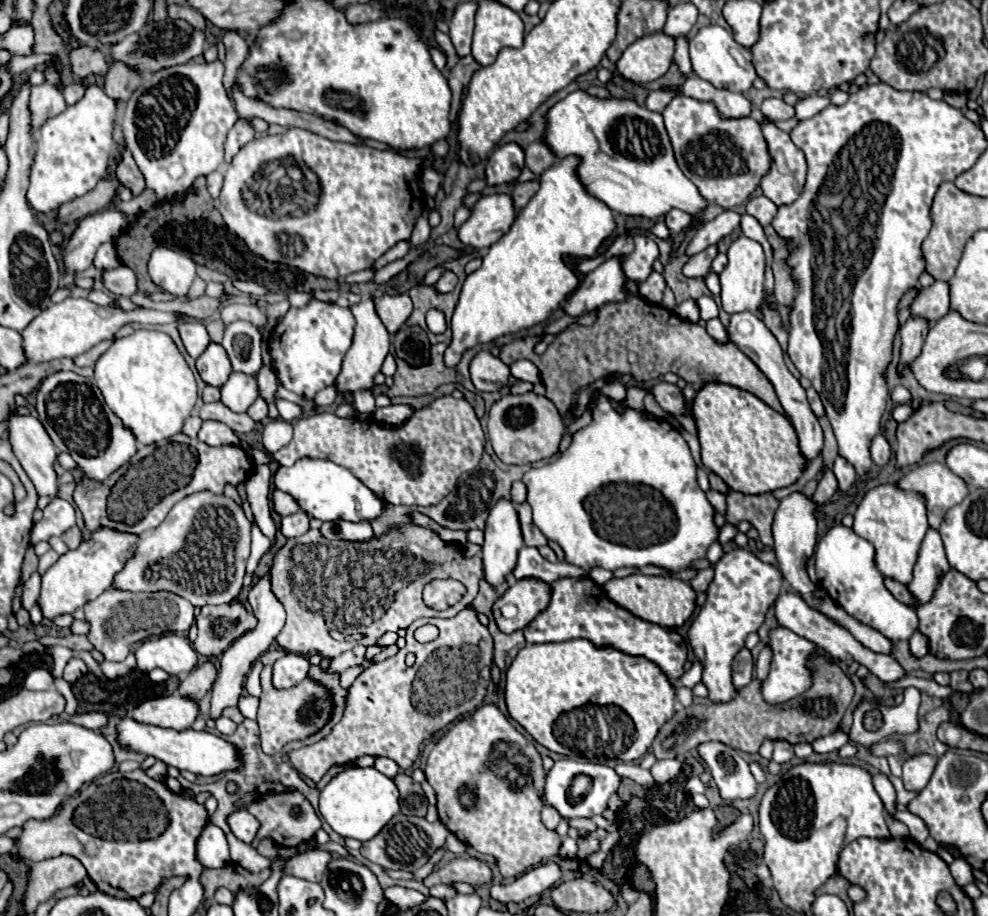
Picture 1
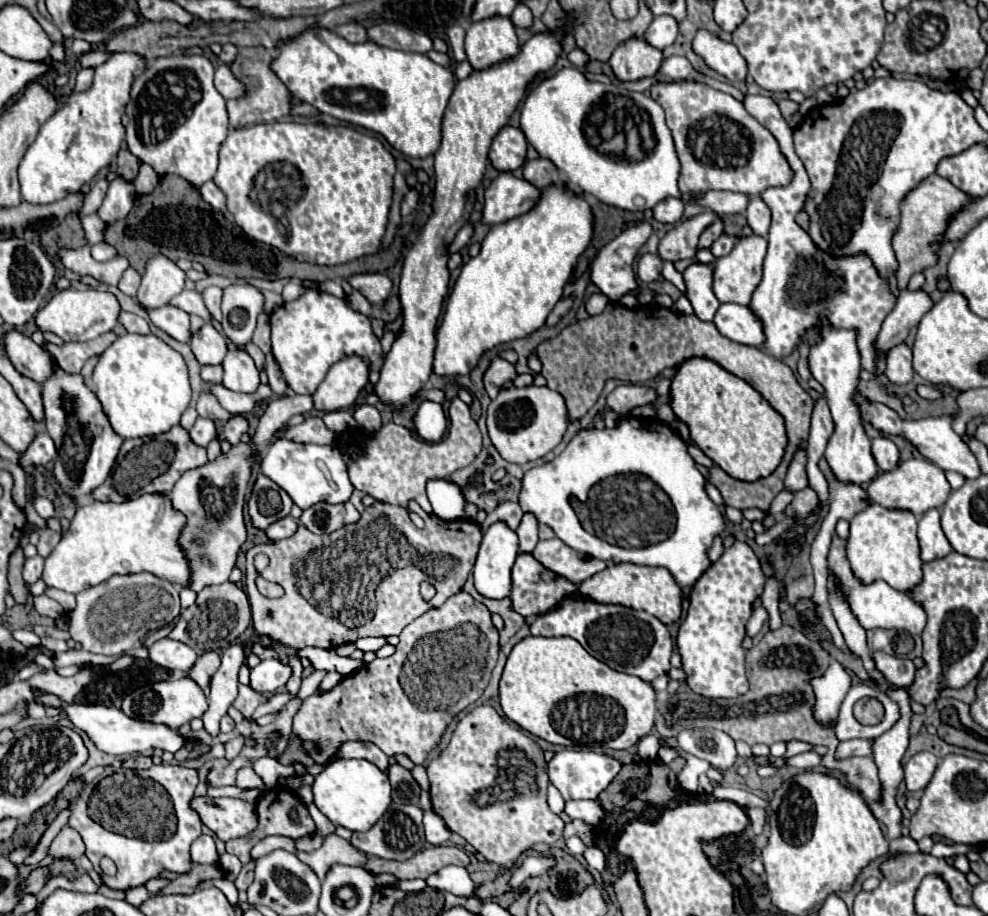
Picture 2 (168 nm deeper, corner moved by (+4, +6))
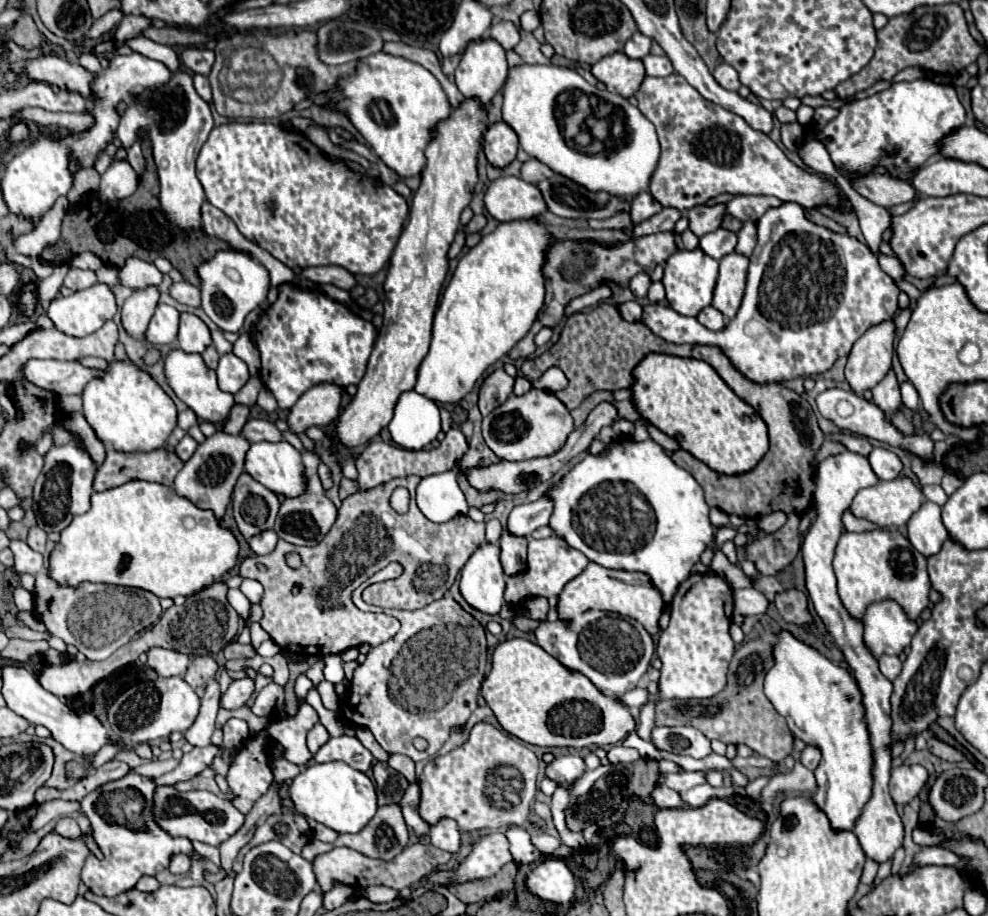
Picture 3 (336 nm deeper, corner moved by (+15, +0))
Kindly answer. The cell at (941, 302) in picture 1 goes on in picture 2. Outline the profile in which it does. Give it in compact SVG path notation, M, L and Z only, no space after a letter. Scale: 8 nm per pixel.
M902 291L898 295L896 307L890 311L890 315L882 323L882 331L878 335L878 351L888 351L894 345L902 343L910 329L920 323L920 319L934 307L932 297L924 291Z

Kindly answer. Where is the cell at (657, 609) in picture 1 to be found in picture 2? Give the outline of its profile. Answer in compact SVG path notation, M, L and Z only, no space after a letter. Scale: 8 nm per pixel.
M632 563L610 565L604 571L592 575L580 585L584 597L596 599L598 603L614 603L630 609L640 609L658 617L664 625L670 625L680 619L682 613L682 589L668 569L662 567L640 567Z

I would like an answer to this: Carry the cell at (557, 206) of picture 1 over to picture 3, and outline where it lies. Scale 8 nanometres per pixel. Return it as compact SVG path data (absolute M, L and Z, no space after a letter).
M533 219L501 223L493 233L485 235L459 259L457 269L453 271L453 277L445 287L439 307L435 311L431 347L417 371L417 393L425 395L435 403L459 403L471 393L473 385L485 373L485 369L499 361L503 355L507 355L513 345L527 335L543 305L545 285L541 269L545 263L545 249L551 241L553 235L547 231L547 227Z

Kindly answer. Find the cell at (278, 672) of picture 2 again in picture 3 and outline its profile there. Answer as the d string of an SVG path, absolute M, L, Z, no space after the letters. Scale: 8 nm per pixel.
M249 677L233 681L229 685L229 689L221 695L221 707L223 709L239 709L241 705L249 703L249 699L253 695L253 689L255 689L255 683Z

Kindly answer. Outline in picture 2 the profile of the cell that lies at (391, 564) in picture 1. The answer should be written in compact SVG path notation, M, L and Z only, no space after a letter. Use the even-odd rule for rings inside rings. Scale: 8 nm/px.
M378 501L362 513L358 523L348 525L346 529L338 529L330 535L322 535L322 537L314 535L304 525L300 525L292 537L274 541L268 545L256 545L246 553L246 593L252 605L254 629L256 633L268 635L276 643L286 645L292 651L300 651L306 647L336 649L338 645L354 643L360 637L400 635L402 629L412 619L432 609L432 601L422 599L418 585L422 582L432 583L438 591L434 597L434 607L440 607L448 597L462 591L476 563L480 541L482 541L482 531L474 521L462 519L462 521L448 523L444 519L436 519L436 515L424 513L416 501L410 501L410 505L406 507L396 507L396 505ZM410 513L416 513L424 519L424 529L418 529L412 523ZM374 521L380 521L380 527L374 527ZM316 551L318 551L318 561L316 561ZM320 551L322 551L322 561L320 561ZM258 553L268 555L270 559L268 567L262 571L262 577L266 581L278 583L284 589L284 595L278 599L264 597L256 589L254 557ZM268 611L272 611L272 617L266 615Z

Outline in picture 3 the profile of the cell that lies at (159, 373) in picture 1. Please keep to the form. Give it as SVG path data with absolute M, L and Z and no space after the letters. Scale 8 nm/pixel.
M113 361L103 379L93 379L83 391L85 419L105 447L123 453L145 453L159 449L177 425L177 409L171 397L131 361Z

